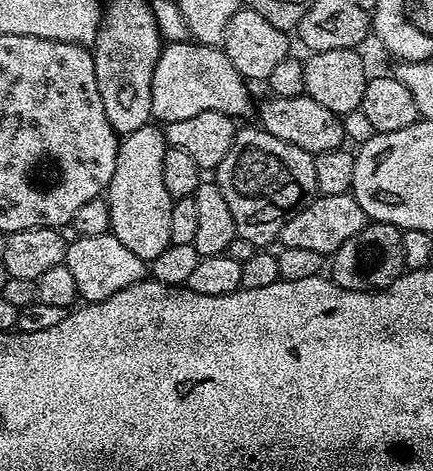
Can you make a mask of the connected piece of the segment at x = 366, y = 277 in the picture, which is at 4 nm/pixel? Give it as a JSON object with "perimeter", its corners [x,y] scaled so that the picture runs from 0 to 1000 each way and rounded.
{"perimeter":[[[857,469],[815,507],[788,516],[788,524],[760,546],[760,588],[776,605],[806,618],[866,622],[875,614],[894,614],[935,577],[926,541],[926,507],[931,488],[898,473]]]}

